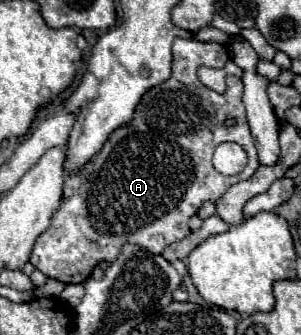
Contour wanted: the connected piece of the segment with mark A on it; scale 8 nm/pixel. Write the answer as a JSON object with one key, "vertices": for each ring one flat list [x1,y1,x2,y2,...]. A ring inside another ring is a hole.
{"vertices":[[175,38,171,78,151,88,141,98,135,110,135,118,129,124,117,128,105,142,103,150,77,174,77,188,73,190,73,196,71,178,65,180,65,194,61,198,61,206,51,216,51,226,37,238,33,246,29,262,37,270,41,270,47,278,55,278,63,284,83,284,99,262,113,262,125,242,133,242,153,254,161,254,169,244,183,240,191,232,189,218,197,214,203,202,219,200,231,184,247,180,255,173,260,163,241,100,243,82,237,76,227,76,227,90,225,94,218,94,203,86,197,78,199,66,225,68,229,58,229,46,225,44,199,42,193,38],[227,118,233,118,235,124,225,126],[221,142,237,142,243,146,248,157,245,176,243,172,237,176,223,176,213,168,211,156]]}

